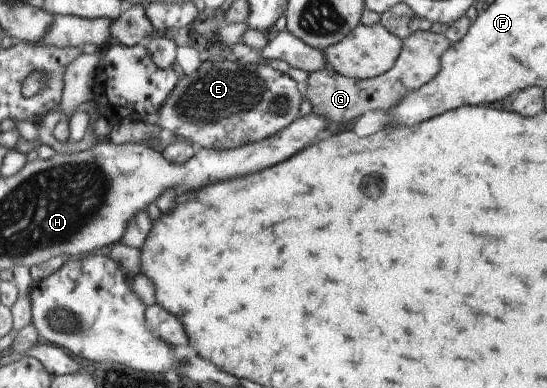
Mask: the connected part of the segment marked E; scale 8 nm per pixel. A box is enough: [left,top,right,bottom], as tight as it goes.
[155,61,301,149]

